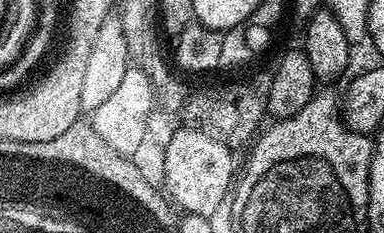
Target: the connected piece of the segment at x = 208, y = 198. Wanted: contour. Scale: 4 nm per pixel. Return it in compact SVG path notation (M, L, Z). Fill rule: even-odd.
M191 127L180 128L171 137L165 153L164 190L186 214L211 217L228 198L233 187L233 151Z

